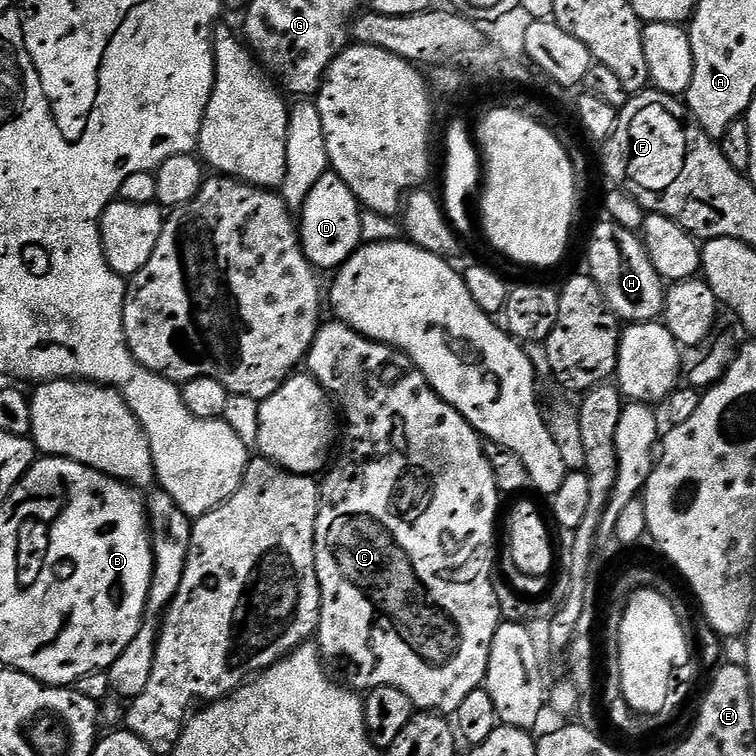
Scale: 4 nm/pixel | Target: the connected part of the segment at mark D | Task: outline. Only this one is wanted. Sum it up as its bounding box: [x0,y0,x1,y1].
[298,170,365,270]

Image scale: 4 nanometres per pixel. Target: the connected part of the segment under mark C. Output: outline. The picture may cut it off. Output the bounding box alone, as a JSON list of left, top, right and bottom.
[306,322,502,714]

